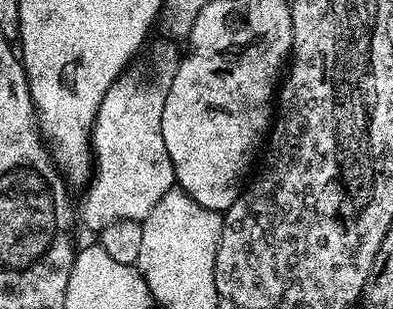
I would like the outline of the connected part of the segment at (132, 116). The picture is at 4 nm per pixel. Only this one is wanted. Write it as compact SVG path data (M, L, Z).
M172 47L164 48L159 57L158 73L162 83L142 83L130 75L116 79L107 90L92 127L94 160L93 179L87 186L80 221L99 233L114 221L142 221L165 194L173 190L176 174L162 136L162 109L165 108L167 84L179 66L180 55Z

